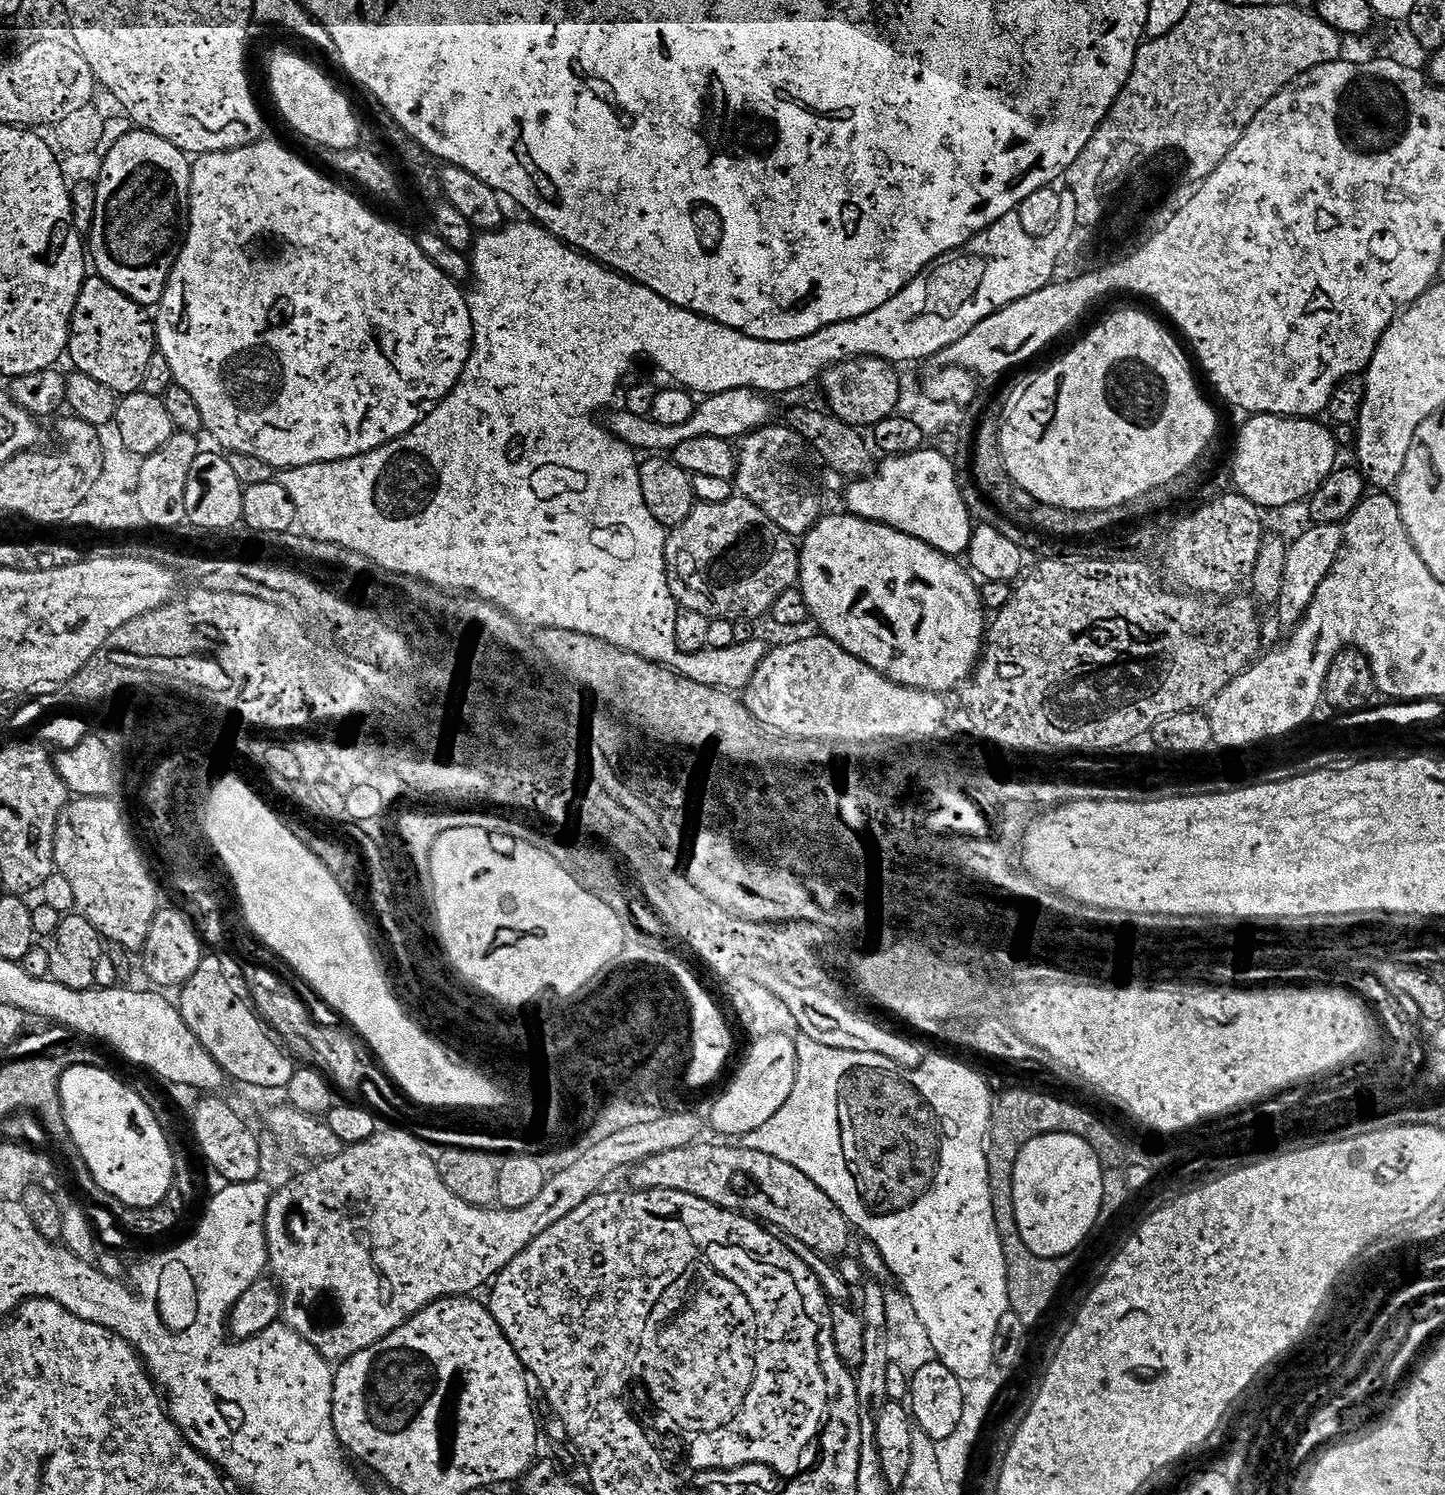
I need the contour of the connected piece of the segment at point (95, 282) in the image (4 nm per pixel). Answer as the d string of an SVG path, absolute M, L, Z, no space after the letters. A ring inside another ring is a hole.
M92 274L84 281L80 294L76 298L76 311L70 321L67 355L72 355L72 368L75 371L94 378L94 382L102 382L110 391L127 394L141 391L139 376L148 368L152 355L157 355L156 330L151 319L144 317L145 309L136 304L128 296L124 296L114 286L110 286L99 276Z

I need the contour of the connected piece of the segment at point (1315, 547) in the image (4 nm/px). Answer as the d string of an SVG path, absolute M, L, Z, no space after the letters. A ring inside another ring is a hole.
M1316 524L1302 533L1298 540L1289 545L1285 562L1284 580L1281 584L1281 596L1276 611L1290 628L1297 627L1307 613L1308 602L1316 596L1333 566L1340 559L1346 543L1345 529L1339 524ZM1305 596L1305 600L1302 597Z

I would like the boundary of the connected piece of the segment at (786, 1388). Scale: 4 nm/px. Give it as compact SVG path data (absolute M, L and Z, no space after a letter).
M779 1279L771 1283L769 1292L759 1292L755 1301L759 1323L764 1324L764 1352L760 1352L760 1363L756 1365L753 1386L746 1394L740 1412L726 1426L713 1432L693 1435L692 1449L688 1452L688 1464L700 1472L720 1472L723 1468L744 1468L747 1464L761 1464L773 1468L784 1476L796 1476L800 1472L800 1455L808 1443L817 1439L825 1423L824 1411L830 1408L830 1401L824 1397L827 1386L823 1370L820 1368L819 1330L812 1327L807 1316L800 1309L797 1292L793 1283Z

